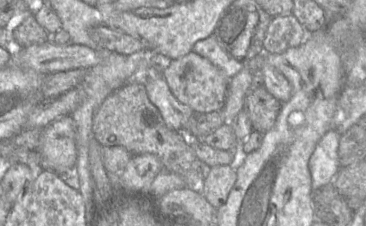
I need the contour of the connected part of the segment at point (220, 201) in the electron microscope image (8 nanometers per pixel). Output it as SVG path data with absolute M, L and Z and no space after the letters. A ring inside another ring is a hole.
M230 165L212 167L204 182L205 199L216 209L222 207L227 202L236 180L236 168Z

